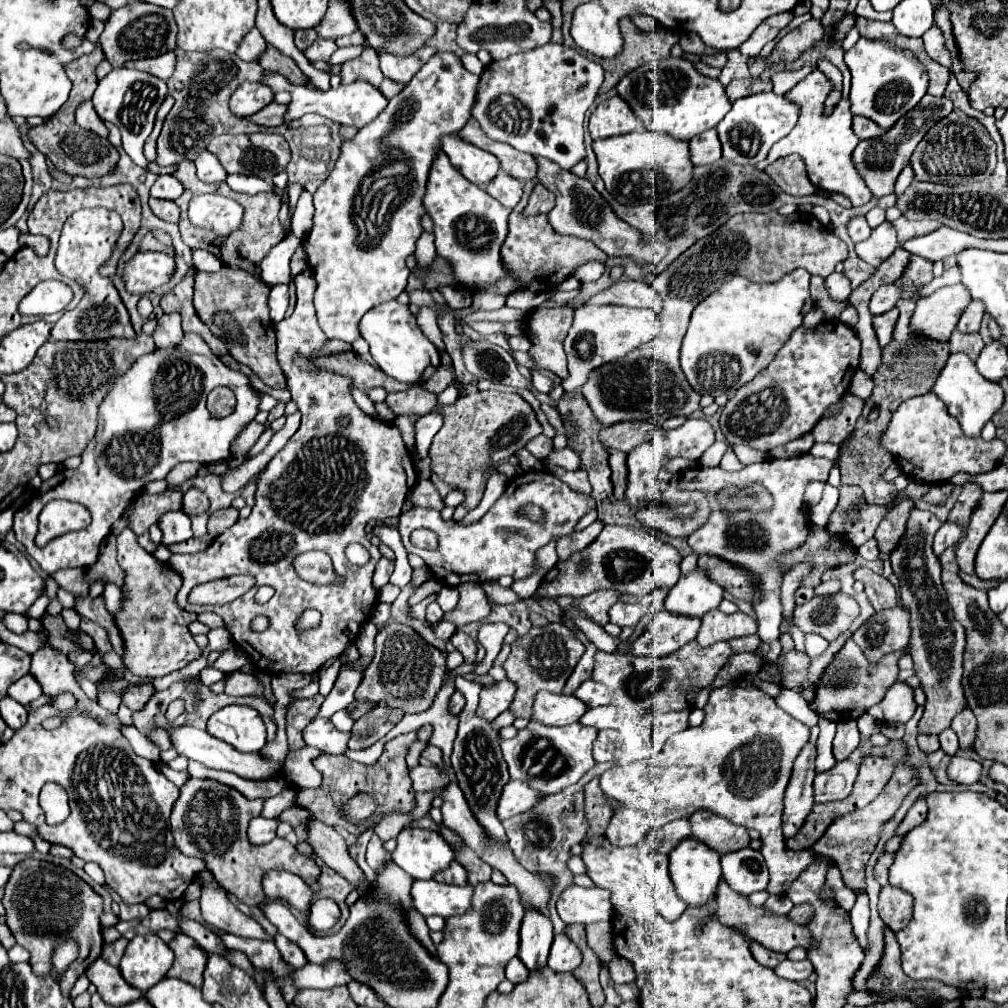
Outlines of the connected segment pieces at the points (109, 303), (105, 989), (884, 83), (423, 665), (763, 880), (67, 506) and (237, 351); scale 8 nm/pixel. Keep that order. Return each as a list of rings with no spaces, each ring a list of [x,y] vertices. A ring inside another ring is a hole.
[[[80,209],[66,219],[56,253],[56,268],[62,275],[78,281],[80,287],[84,287],[84,299],[76,309],[64,311],[64,315],[54,323],[50,331],[54,341],[104,341],[112,337],[132,339],[132,335],[136,335],[118,291],[112,287],[108,277],[102,277],[99,273],[100,265],[114,249],[120,231],[120,215],[108,209]]]
[[[96,959],[86,975],[90,977],[90,981],[96,985],[100,997],[110,1003],[110,1005],[116,1005],[116,1007],[122,1007],[126,1003],[132,1003],[136,999],[142,997],[140,991],[136,991],[136,987],[128,985],[124,981],[124,977],[120,975],[120,969],[118,967],[112,967],[110,963],[102,961],[102,959]]]
[[[860,37],[860,41],[844,55],[844,61],[852,73],[850,111],[852,115],[864,115],[878,123],[884,131],[904,117],[924,97],[928,87],[928,75],[924,65],[908,51],[896,49],[888,41],[872,41]]]
[[[390,623],[376,635],[376,657],[364,673],[356,691],[356,701],[370,701],[372,705],[386,703],[388,707],[398,707],[404,713],[422,713],[434,703],[446,671],[446,653],[430,647],[410,627]]]
[[[744,847],[722,855],[724,881],[740,895],[764,891],[768,885],[768,869],[760,851]]]
[[[50,501],[40,513],[36,545],[44,547],[48,541],[68,531],[84,529],[88,525],[90,525],[90,511],[84,505],[72,501]]]
[[[223,266],[215,273],[196,273],[196,283],[194,283],[194,309],[198,317],[208,325],[212,335],[216,335],[226,347],[228,353],[242,365],[248,365],[262,381],[264,385],[272,389],[284,389],[286,387],[286,377],[280,371],[278,359],[276,359],[276,335],[274,335],[274,323],[270,321],[268,315],[268,293],[270,289],[266,285],[256,283],[254,275],[246,271],[230,269]]]

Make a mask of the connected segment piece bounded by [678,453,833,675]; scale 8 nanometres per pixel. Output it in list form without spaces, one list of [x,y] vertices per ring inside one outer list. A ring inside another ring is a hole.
[[[805,453],[800,457],[792,457],[792,459],[766,459],[762,463],[746,465],[744,469],[734,471],[734,473],[724,471],[722,467],[716,467],[716,469],[694,467],[690,471],[684,471],[678,479],[680,489],[702,491],[706,495],[711,509],[708,521],[688,537],[688,545],[692,547],[692,551],[698,555],[710,553],[710,555],[728,559],[730,563],[752,571],[764,587],[766,599],[760,603],[754,603],[754,611],[758,617],[758,635],[764,643],[770,645],[770,651],[764,657],[764,665],[762,665],[762,669],[770,675],[776,673],[774,663],[782,651],[782,645],[780,645],[780,623],[782,623],[780,581],[782,579],[776,573],[776,557],[806,541],[808,531],[810,531],[810,525],[808,525],[810,519],[808,519],[808,509],[804,509],[802,495],[804,495],[809,482],[827,481],[832,466],[831,460]],[[754,481],[760,481],[772,493],[772,497],[774,497],[772,511],[768,511],[768,513],[750,513],[750,511],[724,513],[724,505],[717,498],[718,491],[744,489]],[[730,525],[736,525],[736,527],[729,527]]]

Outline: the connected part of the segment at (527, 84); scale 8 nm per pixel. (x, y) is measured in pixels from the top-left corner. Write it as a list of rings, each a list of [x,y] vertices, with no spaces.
[[[546,43],[486,65],[480,75],[478,101],[472,107],[472,115],[490,139],[508,143],[530,155],[546,157],[570,171],[586,157],[582,121],[598,95],[602,79],[604,69],[598,61],[576,49]]]

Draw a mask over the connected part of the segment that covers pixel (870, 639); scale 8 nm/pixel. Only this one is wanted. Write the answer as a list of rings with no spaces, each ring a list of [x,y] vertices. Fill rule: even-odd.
[[[896,605],[876,611],[856,633],[852,633],[852,639],[872,661],[878,661],[884,653],[904,649],[910,633],[910,611],[904,605]]]

